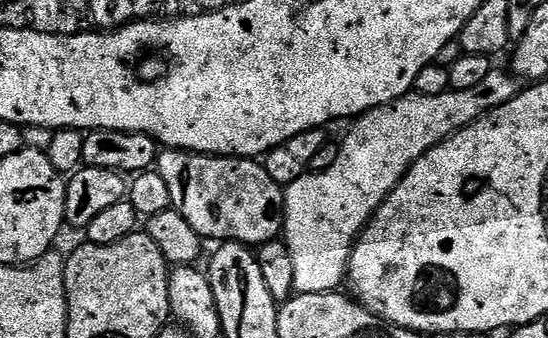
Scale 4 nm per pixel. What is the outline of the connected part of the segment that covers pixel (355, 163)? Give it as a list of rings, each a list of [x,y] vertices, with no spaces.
[[[493,68],[490,76],[475,88],[449,89],[442,96],[422,96],[418,93],[404,95],[396,102],[379,106],[361,114],[339,143],[338,160],[323,172],[309,172],[294,180],[284,191],[283,241],[290,248],[294,260],[294,291],[296,294],[330,294],[345,285],[348,273],[348,257],[365,226],[372,220],[376,209],[390,196],[390,192],[404,179],[404,174],[427,150],[444,142],[451,134],[457,134],[463,126],[476,122],[491,110],[504,106],[520,93],[522,86],[515,74],[507,69]]]

